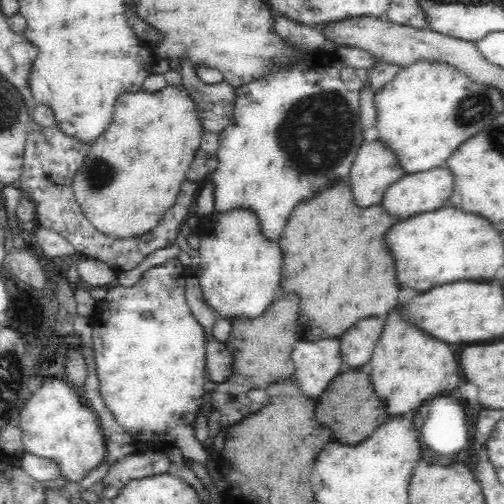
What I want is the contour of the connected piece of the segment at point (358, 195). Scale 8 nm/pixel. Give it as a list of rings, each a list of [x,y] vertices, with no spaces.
[[[378,140],[364,144],[346,182],[356,209],[367,210],[379,205],[388,187],[398,182],[402,175],[393,154]]]

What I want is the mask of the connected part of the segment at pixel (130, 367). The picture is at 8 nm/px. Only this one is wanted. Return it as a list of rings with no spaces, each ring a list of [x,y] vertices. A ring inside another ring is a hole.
[[[177,257],[170,258],[144,270],[133,286],[110,286],[106,297],[97,301],[94,312],[88,317],[100,394],[124,432],[131,434],[134,442],[170,442],[182,451],[187,460],[204,463],[203,443],[196,438],[194,422],[205,394],[202,386],[206,370],[206,342],[203,327],[191,314],[184,299],[185,278],[186,265],[178,262]]]

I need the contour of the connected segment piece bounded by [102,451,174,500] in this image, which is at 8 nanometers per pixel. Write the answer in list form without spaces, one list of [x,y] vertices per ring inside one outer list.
[[[158,452],[132,453],[112,464],[102,479],[103,498],[113,498],[128,482],[152,476],[162,476],[174,471],[172,460]]]

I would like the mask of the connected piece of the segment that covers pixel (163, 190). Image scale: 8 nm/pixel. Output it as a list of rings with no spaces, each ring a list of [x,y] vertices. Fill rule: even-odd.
[[[167,87],[158,95],[152,95],[141,91],[137,94],[124,94],[122,97],[118,98],[110,126],[106,128],[106,132],[102,134],[102,137],[98,137],[97,142],[90,146],[90,152],[88,152],[88,155],[84,158],[84,162],[80,163],[80,166],[76,169],[76,172],[74,172],[71,182],[74,198],[80,210],[83,212],[83,215],[86,216],[86,221],[96,230],[96,233],[110,238],[112,241],[126,242],[145,237],[146,234],[150,234],[150,232],[162,222],[165,215],[171,210],[171,207],[174,206],[177,196],[181,192],[182,183],[186,182],[186,172],[193,161],[196,150],[199,150],[202,128],[195,118],[194,105],[192,105],[190,98],[186,97],[184,88],[180,91],[176,91],[176,89]]]

